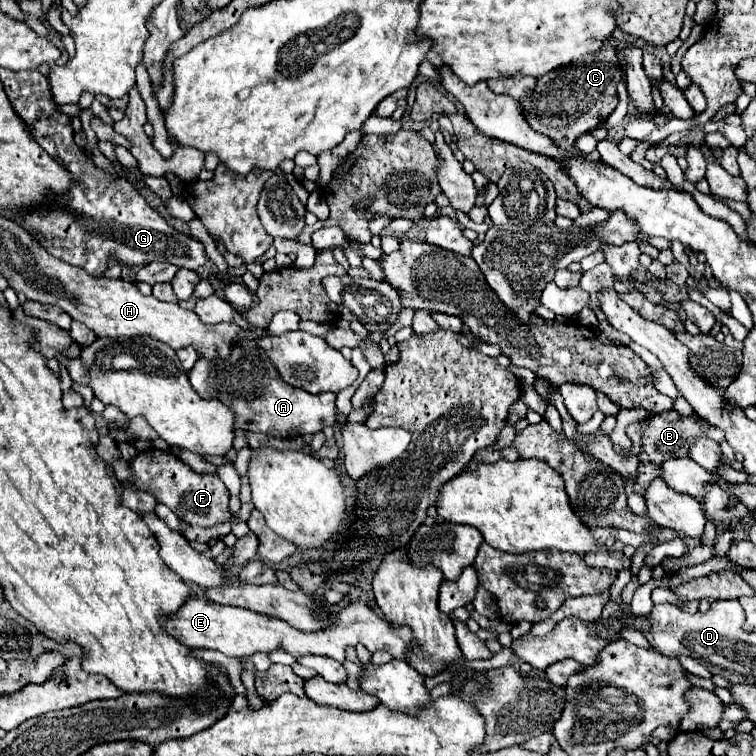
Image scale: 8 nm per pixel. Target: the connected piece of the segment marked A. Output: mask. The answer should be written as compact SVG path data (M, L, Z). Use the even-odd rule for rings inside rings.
M240 334L232 348L230 358L204 358L200 356L194 368L188 372L188 380L192 388L204 396L204 400L220 400L228 408L232 408L236 416L236 430L252 430L252 432L268 432L272 436L294 438L304 434L316 434L324 426L336 424L336 394L310 394L302 388L294 388L282 380L276 372L276 366L270 362L266 352L258 346L250 334Z

